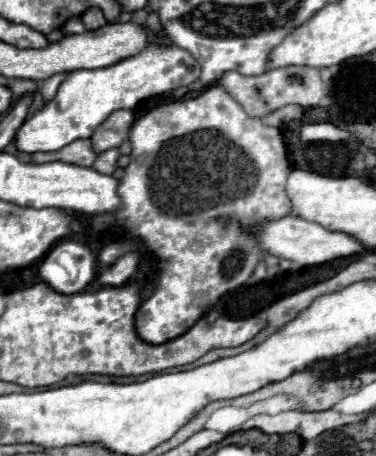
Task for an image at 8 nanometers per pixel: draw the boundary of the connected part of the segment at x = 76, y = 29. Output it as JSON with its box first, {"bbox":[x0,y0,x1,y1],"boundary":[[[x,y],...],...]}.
{"bbox":[62,16,86,34],"boundary":[[[72,16],[72,18],[66,20],[66,24],[62,26],[62,32],[66,32],[66,34],[82,34],[84,30],[86,30],[86,28],[84,28],[80,16]]]}

